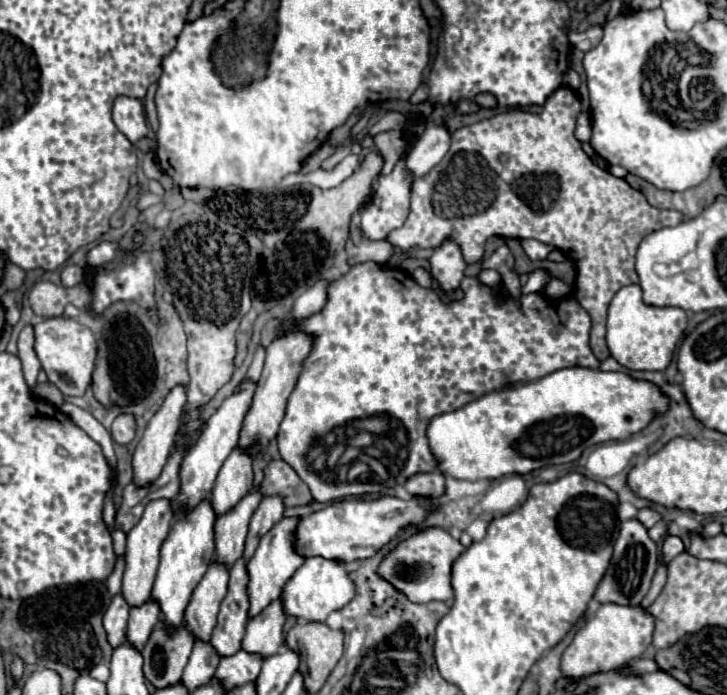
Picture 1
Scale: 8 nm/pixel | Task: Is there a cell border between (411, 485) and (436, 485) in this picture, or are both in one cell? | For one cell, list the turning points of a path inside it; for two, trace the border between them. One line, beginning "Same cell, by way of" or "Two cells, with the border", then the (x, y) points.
Same cell, by way of (432, 490)

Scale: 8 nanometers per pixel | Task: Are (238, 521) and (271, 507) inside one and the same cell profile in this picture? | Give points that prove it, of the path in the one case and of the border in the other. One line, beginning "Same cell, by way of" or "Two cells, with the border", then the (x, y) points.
Two cells, with the border (241, 559), (243, 549), (245, 548), (245, 541), (248, 533), (250, 518), (253, 516), (254, 510), (256, 510), (258, 504), (261, 504), (263, 498)

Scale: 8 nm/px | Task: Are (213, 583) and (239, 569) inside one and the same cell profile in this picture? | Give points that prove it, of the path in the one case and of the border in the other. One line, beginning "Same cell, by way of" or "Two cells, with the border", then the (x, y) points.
Two cells, with the border (209, 642), (215, 625), (217, 625), (222, 600), (224, 600), (227, 594), (229, 571)

